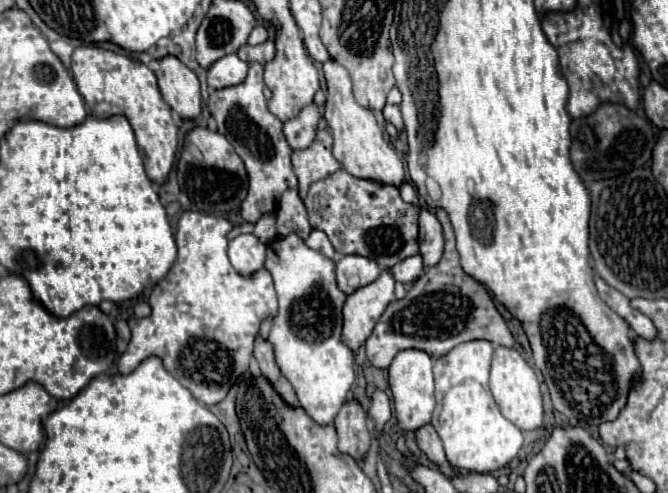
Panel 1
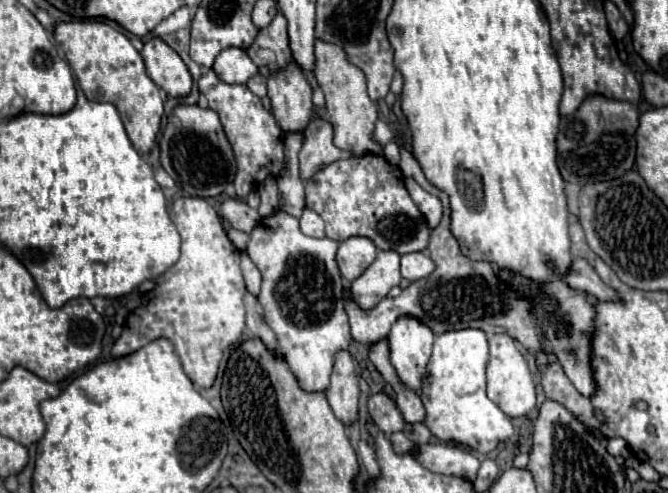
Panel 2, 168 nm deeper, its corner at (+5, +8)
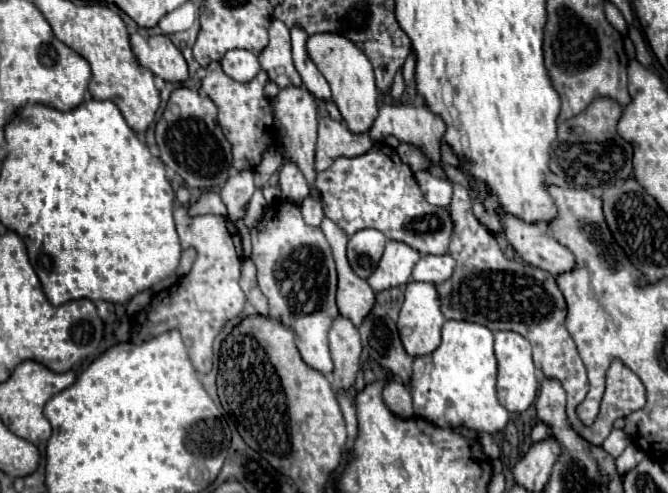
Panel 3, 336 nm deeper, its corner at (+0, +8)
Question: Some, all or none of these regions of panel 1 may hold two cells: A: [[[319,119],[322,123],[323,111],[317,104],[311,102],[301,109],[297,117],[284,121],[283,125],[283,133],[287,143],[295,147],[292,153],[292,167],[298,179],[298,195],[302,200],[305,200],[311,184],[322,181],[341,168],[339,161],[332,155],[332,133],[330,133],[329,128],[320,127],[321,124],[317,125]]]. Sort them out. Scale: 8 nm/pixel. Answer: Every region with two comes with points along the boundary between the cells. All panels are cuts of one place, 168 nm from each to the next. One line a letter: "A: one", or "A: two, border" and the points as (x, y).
A: two, border (319, 126), (316, 135), (309, 144), (303, 148), (298, 146), (295, 148)

